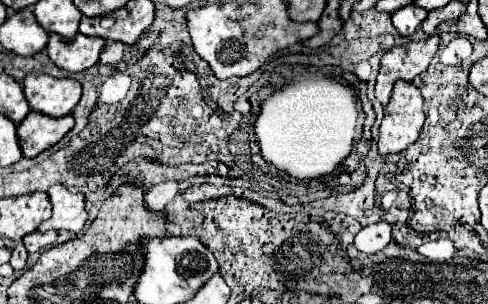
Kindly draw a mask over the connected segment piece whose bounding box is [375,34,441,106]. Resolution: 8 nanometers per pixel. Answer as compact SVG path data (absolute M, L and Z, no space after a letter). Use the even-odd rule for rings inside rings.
M437 34L429 36L425 42L409 42L407 46L393 46L381 58L381 68L375 84L375 96L385 106L391 96L395 80L411 82L415 76L423 74L439 50L441 38Z

